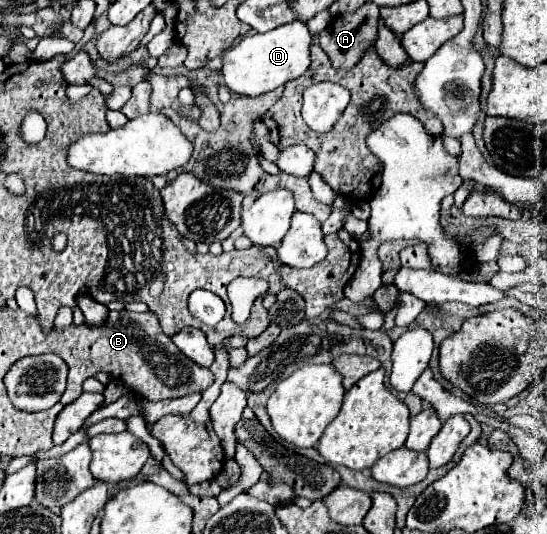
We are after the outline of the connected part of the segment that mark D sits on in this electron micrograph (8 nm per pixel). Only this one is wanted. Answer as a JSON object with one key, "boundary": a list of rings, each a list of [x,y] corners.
{"boundary":[[[299,20],[283,24],[279,28],[273,28],[265,34],[251,32],[247,34],[239,44],[235,44],[231,50],[223,54],[223,80],[225,86],[239,96],[261,96],[265,92],[271,92],[279,86],[285,86],[287,82],[299,78],[311,64],[309,58],[309,46],[313,38],[307,30],[307,26]]]}

